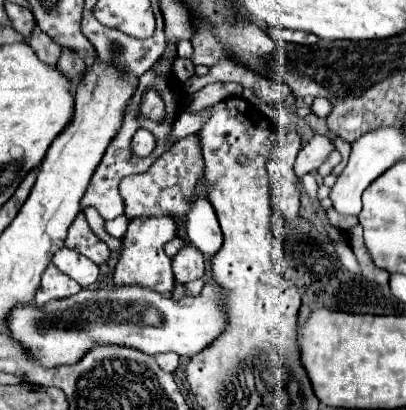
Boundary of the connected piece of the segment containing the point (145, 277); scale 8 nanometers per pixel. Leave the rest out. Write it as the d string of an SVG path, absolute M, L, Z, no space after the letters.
M134 218L122 238L122 254L114 270L114 286L142 286L168 296L174 290L172 260L164 254L164 242L172 240L178 226L172 218Z

